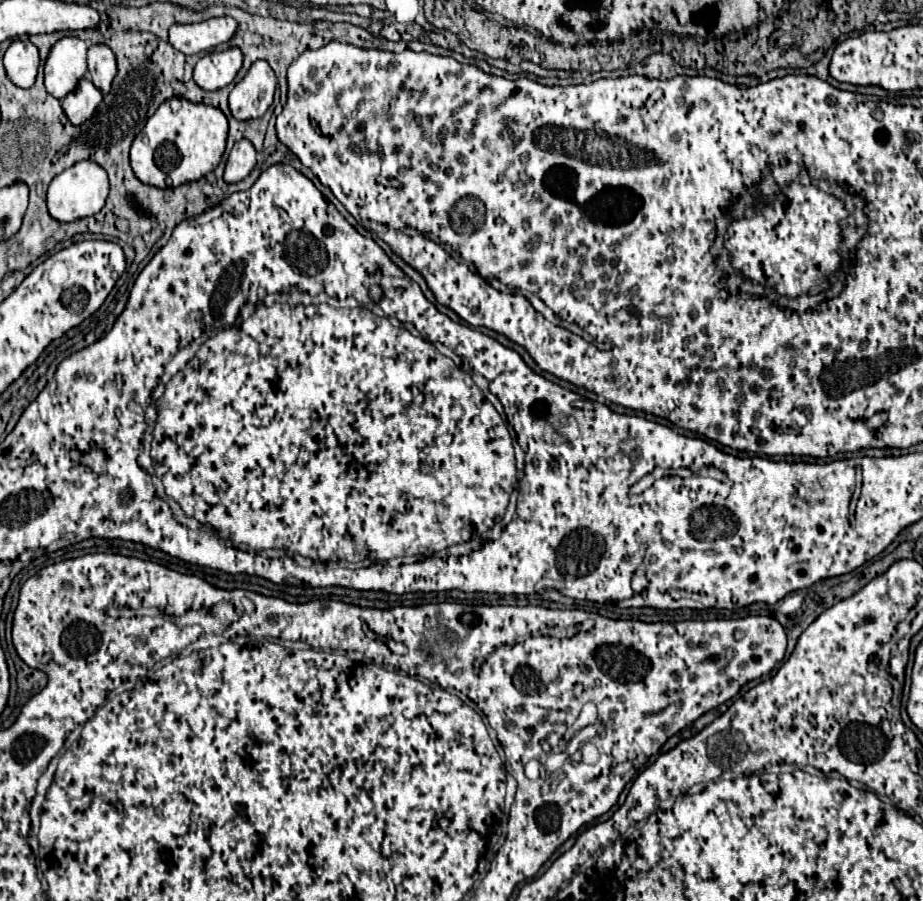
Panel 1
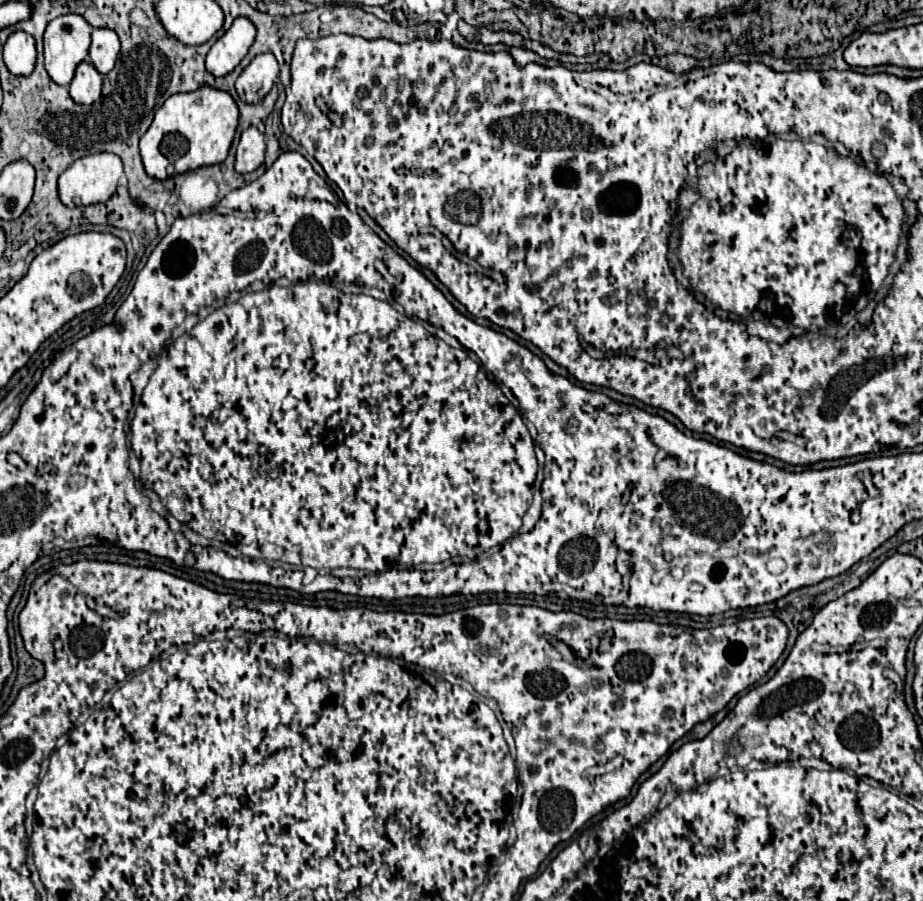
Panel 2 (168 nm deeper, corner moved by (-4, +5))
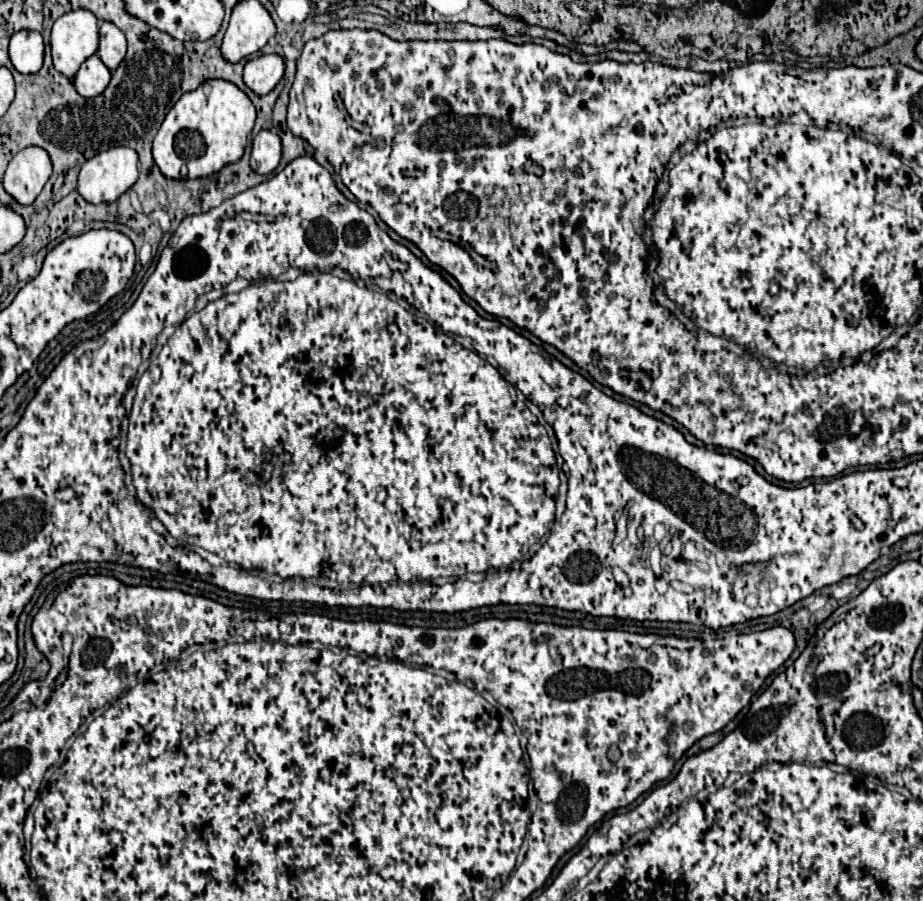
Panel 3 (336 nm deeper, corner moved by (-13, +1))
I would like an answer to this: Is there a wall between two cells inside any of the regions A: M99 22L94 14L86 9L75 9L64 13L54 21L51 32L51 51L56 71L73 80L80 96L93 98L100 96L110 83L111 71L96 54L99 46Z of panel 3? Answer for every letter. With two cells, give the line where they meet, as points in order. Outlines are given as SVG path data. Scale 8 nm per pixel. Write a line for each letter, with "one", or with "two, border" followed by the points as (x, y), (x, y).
A: two, border (94, 55), (92, 54), (79, 67), (73, 79)

